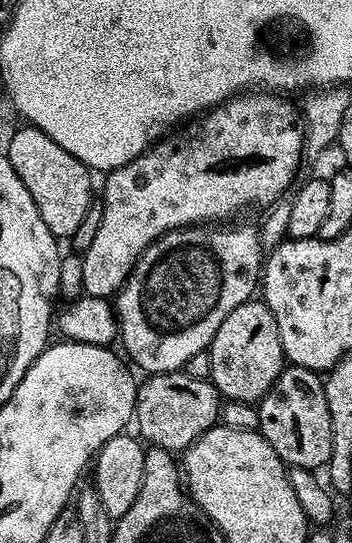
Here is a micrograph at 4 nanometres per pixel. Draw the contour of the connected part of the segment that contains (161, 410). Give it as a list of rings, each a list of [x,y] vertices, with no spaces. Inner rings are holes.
[[[176,371],[173,373],[153,373],[146,378],[147,382],[138,386],[135,394],[135,416],[134,424],[139,424],[137,430],[138,436],[142,438],[148,446],[156,449],[165,449],[168,451],[185,451],[195,441],[199,440],[200,435],[205,431],[215,428],[219,417],[219,401],[221,394],[210,380],[202,381],[193,379],[185,371]]]

